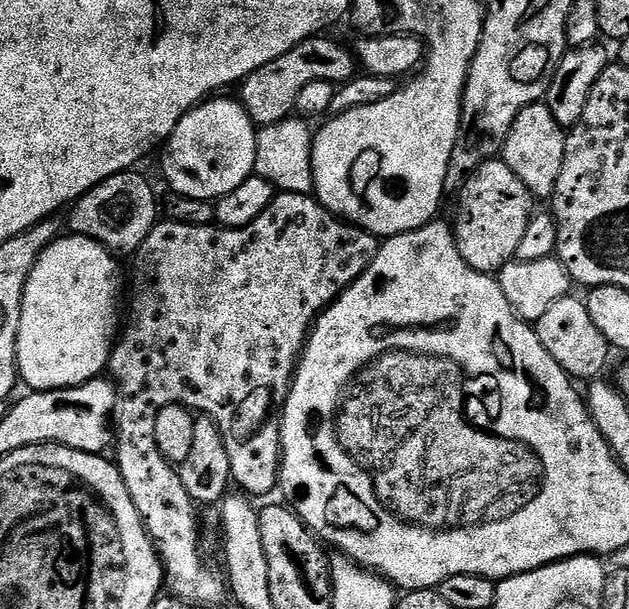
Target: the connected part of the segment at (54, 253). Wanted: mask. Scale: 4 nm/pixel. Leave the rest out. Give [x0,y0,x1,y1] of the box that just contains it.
[16,235,124,390]

